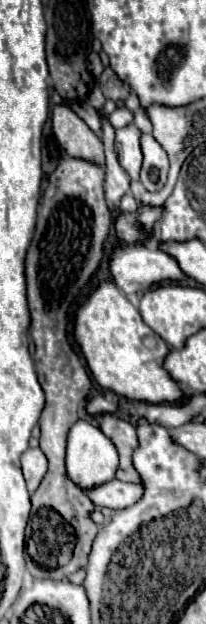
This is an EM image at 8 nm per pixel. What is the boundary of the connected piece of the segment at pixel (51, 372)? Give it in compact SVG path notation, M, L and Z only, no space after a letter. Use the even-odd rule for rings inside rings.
M63 158L57 170L49 176L49 184L43 192L35 234L25 256L25 278L27 278L27 302L31 312L29 334L35 342L35 368L39 384L45 392L47 404L39 418L41 440L39 446L49 460L49 470L41 486L31 496L33 512L41 506L49 506L59 512L75 530L79 546L79 568L85 568L91 550L91 540L97 534L97 526L91 520L95 504L89 496L79 490L65 474L65 440L69 428L77 422L77 410L91 392L89 374L67 340L67 314L75 302L79 290L89 282L93 272L99 268L103 258L103 244L111 226L111 212L105 204L103 194L105 168L81 160Z

